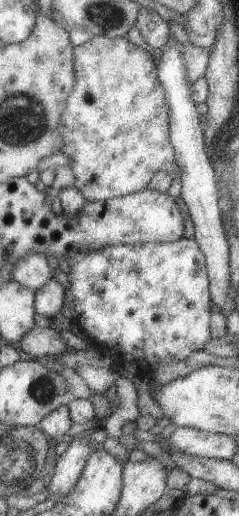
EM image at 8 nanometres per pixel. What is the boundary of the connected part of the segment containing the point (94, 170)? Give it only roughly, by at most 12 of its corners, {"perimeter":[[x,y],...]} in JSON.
{"perimeter":[[72,48],[62,145],[86,202],[179,176],[153,55]]}

